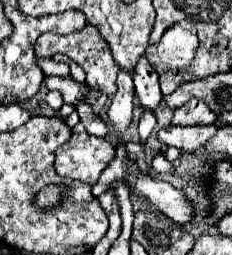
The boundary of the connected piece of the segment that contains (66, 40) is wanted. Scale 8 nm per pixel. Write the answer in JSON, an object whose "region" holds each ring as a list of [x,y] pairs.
{"region":[[[87,24],[83,30],[79,32],[73,32],[73,34],[67,34],[67,36],[61,36],[61,34],[41,34],[37,38],[37,44],[35,44],[35,54],[37,56],[53,56],[53,54],[67,54],[75,64],[79,64],[86,73],[86,84],[91,90],[97,90],[105,96],[113,96],[113,92],[117,90],[115,86],[115,78],[117,78],[117,62],[113,60],[111,56],[111,50],[107,46],[105,40],[101,40],[97,28],[93,28],[91,24]]]}

